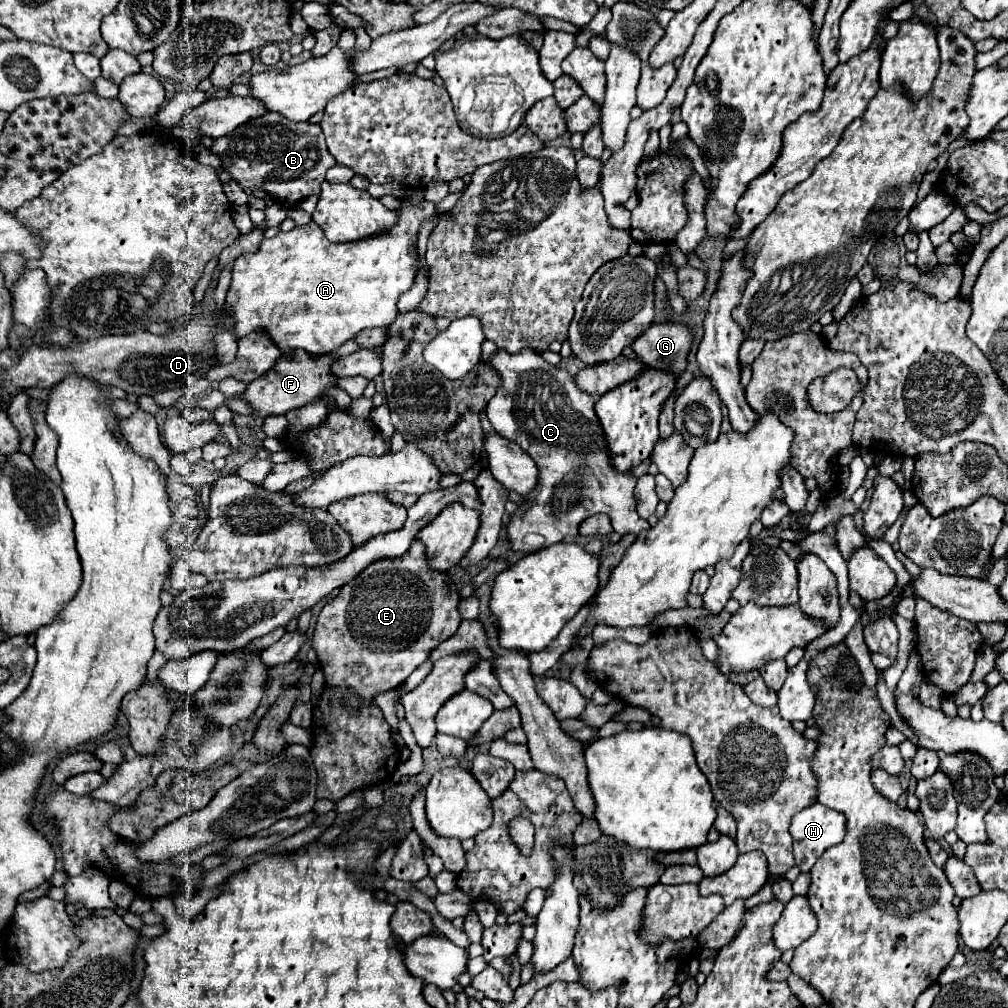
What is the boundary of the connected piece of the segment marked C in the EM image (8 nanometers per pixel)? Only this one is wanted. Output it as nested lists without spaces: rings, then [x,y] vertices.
[[[499,348],[491,356],[489,364],[501,378],[501,386],[487,404],[487,418],[503,438],[517,442],[523,448],[523,452],[527,452],[533,458],[539,470],[537,486],[523,496],[525,512],[511,514],[511,522],[507,526],[511,550],[527,554],[557,544],[565,536],[577,536],[579,524],[593,514],[607,514],[615,532],[621,536],[629,532],[639,534],[643,530],[649,530],[649,522],[635,512],[633,490],[637,478],[633,478],[629,472],[613,472],[613,466],[609,464],[609,452],[605,446],[605,438],[601,436],[601,424],[597,422],[593,410],[593,396],[583,390],[577,390],[577,384],[573,376],[567,374],[567,370],[547,364],[535,350],[521,350],[517,354],[509,354]]]

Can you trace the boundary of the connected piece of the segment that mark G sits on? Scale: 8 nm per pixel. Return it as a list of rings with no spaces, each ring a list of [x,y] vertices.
[[[653,324],[637,342],[635,354],[655,370],[681,376],[687,368],[687,354],[693,346],[693,332],[683,324]]]

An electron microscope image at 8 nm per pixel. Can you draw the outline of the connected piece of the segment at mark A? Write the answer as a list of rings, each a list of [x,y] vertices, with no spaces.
[[[423,202],[419,206],[413,206],[413,204],[403,204],[399,210],[399,222],[397,226],[393,226],[391,230],[387,232],[381,232],[377,236],[371,236],[371,238],[365,238],[365,240],[357,240],[357,242],[345,242],[345,244],[333,244],[325,238],[323,230],[315,224],[315,222],[309,222],[305,226],[295,226],[291,232],[279,232],[275,238],[271,240],[265,240],[259,244],[259,250],[253,252],[253,254],[241,254],[235,262],[233,262],[233,278],[231,278],[231,284],[229,284],[229,290],[227,290],[227,296],[225,296],[225,304],[229,306],[229,312],[233,314],[233,334],[237,340],[241,340],[243,336],[251,334],[251,332],[265,332],[273,344],[281,350],[283,356],[291,356],[295,350],[305,350],[309,356],[313,358],[319,358],[319,356],[331,356],[339,350],[341,344],[345,344],[347,340],[353,340],[357,336],[357,332],[365,330],[365,328],[375,328],[375,326],[389,326],[393,322],[393,318],[397,316],[397,298],[407,292],[411,286],[413,286],[413,280],[415,280],[415,270],[413,270],[413,246],[415,246],[415,240],[417,240],[417,230],[419,230],[419,224],[427,222],[427,220],[439,220],[441,216],[435,216],[435,206],[431,202]]]

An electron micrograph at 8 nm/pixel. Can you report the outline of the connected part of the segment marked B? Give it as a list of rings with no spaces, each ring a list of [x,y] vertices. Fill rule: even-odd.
[[[273,112],[253,118],[233,132],[215,138],[209,150],[219,156],[221,166],[239,186],[245,190],[263,190],[283,208],[295,208],[307,196],[319,194],[325,172],[335,166],[319,124],[291,122]]]

